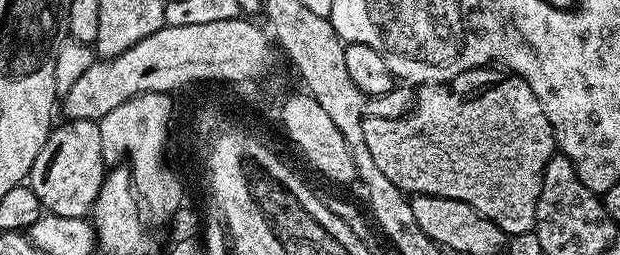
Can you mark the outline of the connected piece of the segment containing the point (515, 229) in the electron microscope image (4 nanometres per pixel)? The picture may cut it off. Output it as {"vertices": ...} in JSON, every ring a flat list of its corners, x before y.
{"vertices":[[486,66,467,70,444,84,423,84,416,89,413,107,404,116,375,118,370,114,361,121,361,129,379,170,383,170,401,192,467,202,467,206,479,210,483,218,491,218,509,238,536,229,543,174,558,146,539,98,535,98,531,86,521,76]]}

